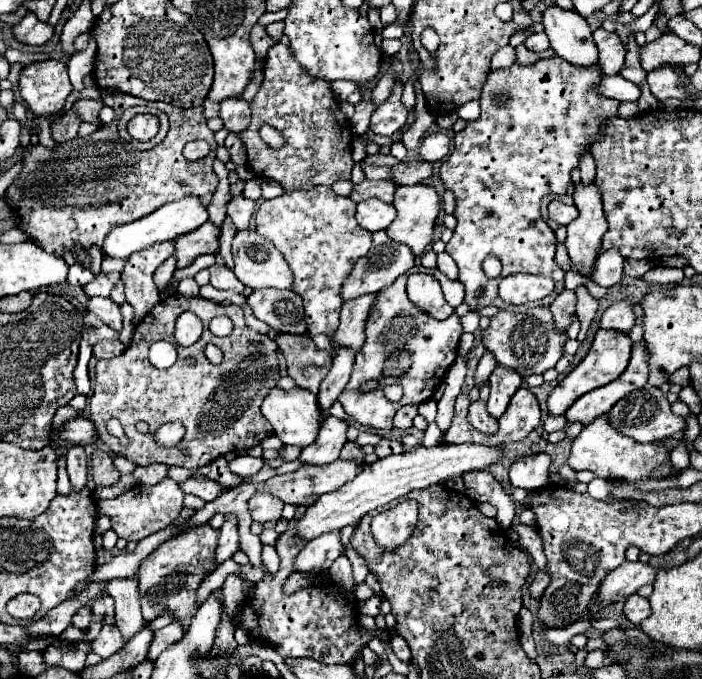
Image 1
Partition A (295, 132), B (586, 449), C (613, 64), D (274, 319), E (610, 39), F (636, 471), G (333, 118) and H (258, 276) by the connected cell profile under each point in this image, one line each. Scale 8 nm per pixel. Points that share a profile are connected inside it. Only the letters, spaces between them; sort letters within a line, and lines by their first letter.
A G
B F
C E
D
H

